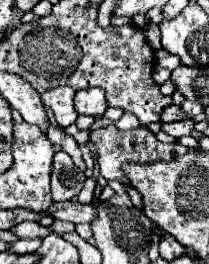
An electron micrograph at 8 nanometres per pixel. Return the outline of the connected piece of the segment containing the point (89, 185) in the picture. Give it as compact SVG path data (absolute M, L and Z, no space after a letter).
M94 177L87 178L84 182L83 189L78 196L85 196L85 204L89 205L94 200L94 191L97 181Z

